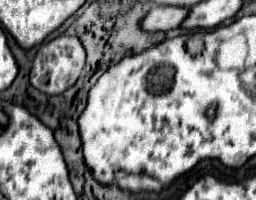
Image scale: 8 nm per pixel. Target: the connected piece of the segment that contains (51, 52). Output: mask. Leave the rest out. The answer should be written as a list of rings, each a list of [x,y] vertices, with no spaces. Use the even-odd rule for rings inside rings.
[[[57,37],[35,55],[31,85],[47,95],[61,95],[73,87],[85,67],[85,49],[77,37]]]

